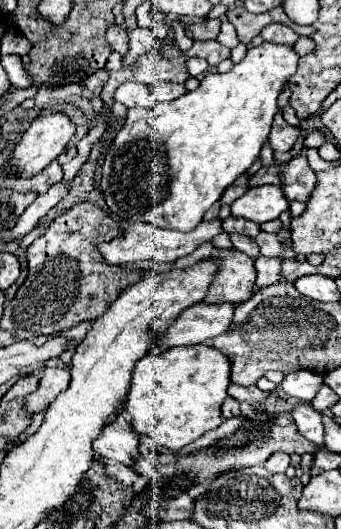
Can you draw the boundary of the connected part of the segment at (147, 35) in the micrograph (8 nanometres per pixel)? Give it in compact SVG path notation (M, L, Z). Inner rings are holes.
M150 28L130 30L130 50L128 50L126 58L124 58L124 66L134 64L138 60L138 56L148 52L154 44L156 44L156 38L154 38L154 32Z

